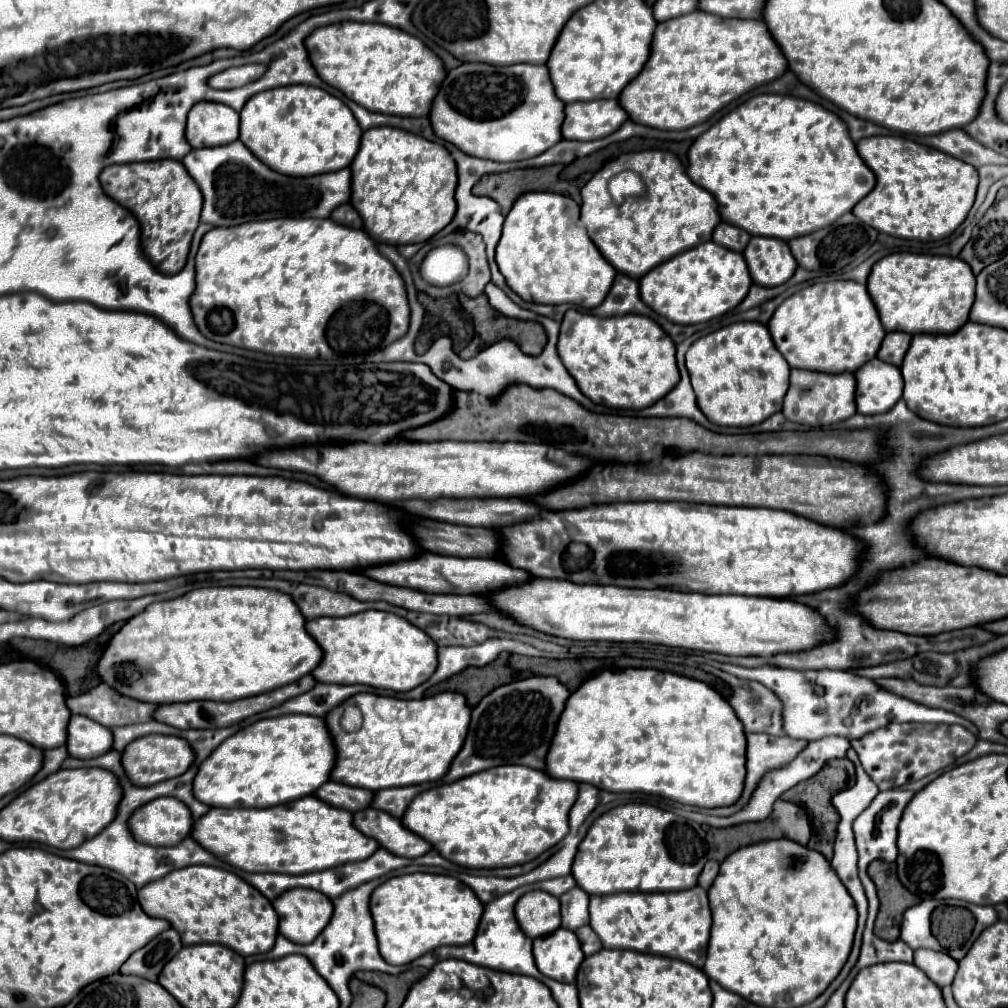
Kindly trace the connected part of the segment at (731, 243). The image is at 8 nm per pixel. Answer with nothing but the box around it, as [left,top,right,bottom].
[714,223,752,253]

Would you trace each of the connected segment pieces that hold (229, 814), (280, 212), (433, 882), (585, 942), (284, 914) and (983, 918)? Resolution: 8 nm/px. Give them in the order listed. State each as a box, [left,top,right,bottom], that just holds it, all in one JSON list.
[[190,795,378,875],[182,141,352,227],[370,873,484,965],[574,925,602,955],[274,889,332,943],[970,905,998,929]]

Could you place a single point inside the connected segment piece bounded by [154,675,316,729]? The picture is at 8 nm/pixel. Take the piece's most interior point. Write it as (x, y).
(199, 714)

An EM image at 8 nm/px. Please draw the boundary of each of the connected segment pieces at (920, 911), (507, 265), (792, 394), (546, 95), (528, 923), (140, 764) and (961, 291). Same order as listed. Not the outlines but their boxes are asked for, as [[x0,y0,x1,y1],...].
[[900,901,942,951],[496,191,616,309],[784,369,856,427],[430,63,564,161],[514,891,560,937],[122,735,194,785],[868,253,976,333]]

